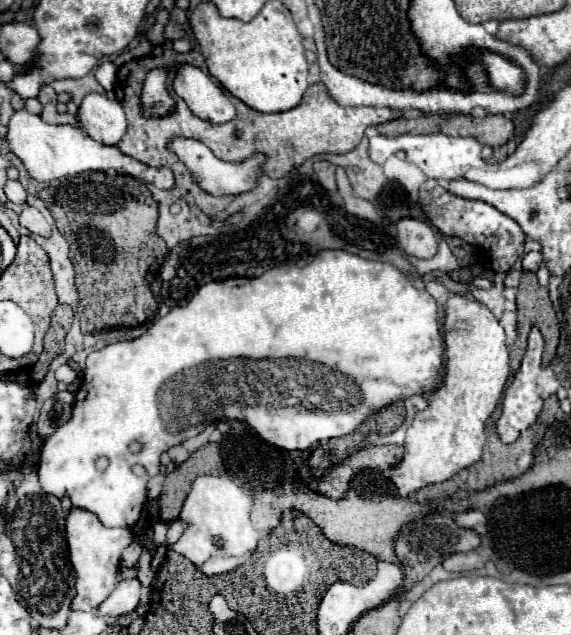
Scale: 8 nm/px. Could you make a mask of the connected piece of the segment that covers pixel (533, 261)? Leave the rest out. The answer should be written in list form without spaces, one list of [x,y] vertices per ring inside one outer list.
[[[539,251],[527,253],[527,255],[523,257],[523,261],[521,261],[521,265],[523,265],[525,271],[537,271],[537,269],[541,267],[541,263],[543,263],[543,257],[541,257]]]

